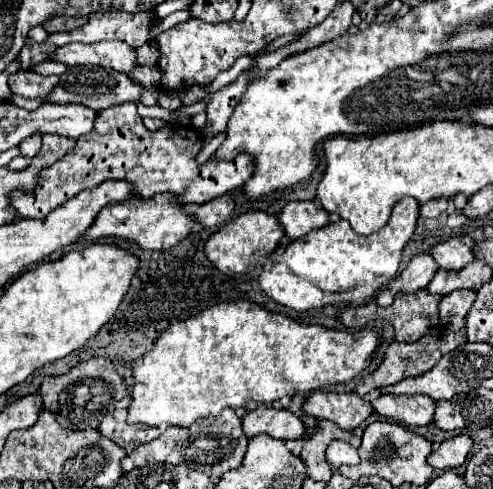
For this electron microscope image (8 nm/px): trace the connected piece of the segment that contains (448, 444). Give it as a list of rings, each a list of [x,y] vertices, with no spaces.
[[[467,434],[453,436],[453,438],[441,442],[439,448],[435,448],[435,450],[429,454],[427,462],[429,462],[433,468],[439,468],[439,470],[459,468],[459,466],[465,464],[471,446],[473,446],[473,440],[471,440]]]

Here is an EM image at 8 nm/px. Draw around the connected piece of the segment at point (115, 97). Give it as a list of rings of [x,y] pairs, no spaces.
[[[77,66],[77,68],[67,68],[61,74],[57,88],[53,88],[53,92],[49,96],[35,98],[35,100],[25,100],[25,98],[19,98],[19,96],[11,96],[9,102],[15,104],[15,106],[25,106],[25,108],[35,108],[35,106],[45,104],[45,102],[49,102],[49,104],[83,104],[83,106],[99,112],[99,110],[123,104],[127,100],[135,100],[137,102],[143,90],[145,90],[143,86],[137,86],[137,84],[129,82],[129,78],[123,72],[117,72],[113,68]]]

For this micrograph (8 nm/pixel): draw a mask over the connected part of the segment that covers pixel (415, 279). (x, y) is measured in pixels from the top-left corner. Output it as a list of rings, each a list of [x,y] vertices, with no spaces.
[[[423,252],[423,254],[417,254],[413,256],[413,260],[407,264],[407,268],[399,274],[399,278],[391,280],[387,290],[381,290],[375,298],[375,302],[379,306],[389,306],[393,304],[393,298],[395,294],[399,292],[405,292],[405,294],[411,294],[411,292],[417,292],[419,288],[427,288],[427,284],[431,282],[433,274],[437,272],[437,264],[435,260]]]

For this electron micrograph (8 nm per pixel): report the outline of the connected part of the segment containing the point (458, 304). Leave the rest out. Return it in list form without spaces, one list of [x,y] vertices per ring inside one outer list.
[[[451,292],[439,302],[439,318],[447,330],[461,330],[465,326],[465,316],[475,302],[475,292]]]

